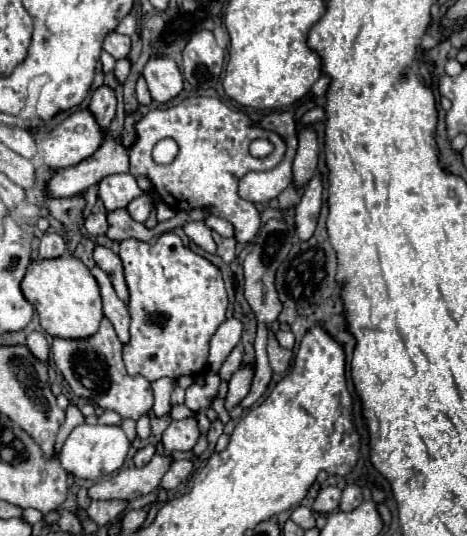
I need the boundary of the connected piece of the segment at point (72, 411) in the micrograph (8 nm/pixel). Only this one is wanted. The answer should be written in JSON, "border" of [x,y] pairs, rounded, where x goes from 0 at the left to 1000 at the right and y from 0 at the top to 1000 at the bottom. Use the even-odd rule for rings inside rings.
{"border":[[[148,757],[143,761],[143,784],[139,784],[139,791],[131,795],[131,802],[126,802],[126,810],[122,810],[122,825],[118,825],[118,843],[126,843],[131,840],[131,832],[135,832],[135,825],[139,825],[139,817],[152,810],[152,802],[161,799],[161,795],[169,795],[169,791],[178,791],[182,787],[182,780],[178,780],[178,772],[169,769],[169,761],[165,757]]]}

